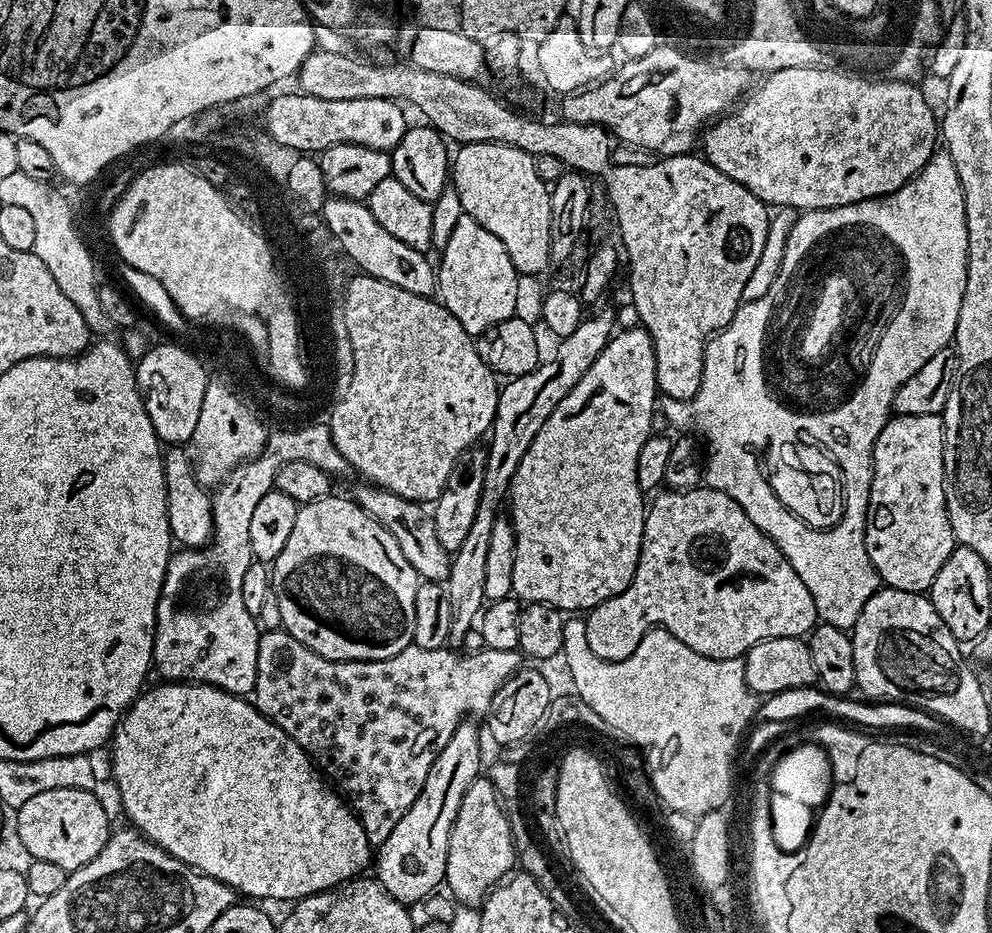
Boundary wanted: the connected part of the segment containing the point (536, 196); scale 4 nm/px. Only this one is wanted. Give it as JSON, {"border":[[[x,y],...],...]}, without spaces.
{"border":[[[466,144],[455,149],[450,160],[450,184],[456,188],[461,199],[463,215],[474,218],[510,254],[510,262],[517,273],[539,277],[541,271],[552,260],[552,239],[550,238],[550,198],[549,185],[544,185],[540,172],[536,169],[537,161],[522,150],[505,144]]]}

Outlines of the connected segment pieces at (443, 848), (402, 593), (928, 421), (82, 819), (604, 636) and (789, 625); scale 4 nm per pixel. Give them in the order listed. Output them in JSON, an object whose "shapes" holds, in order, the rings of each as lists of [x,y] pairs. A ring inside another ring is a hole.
{"shapes":[[[[463,720],[434,760],[426,776],[426,782],[410,810],[391,831],[386,842],[378,846],[375,858],[376,879],[391,897],[405,906],[423,903],[445,881],[446,858],[449,850],[449,834],[456,821],[462,798],[481,775],[482,744],[477,726]]],[[[327,494],[301,503],[297,507],[294,530],[290,530],[290,538],[286,538],[286,546],[282,546],[282,554],[278,554],[278,558],[270,568],[270,588],[274,593],[274,604],[276,600],[276,608],[280,611],[280,620],[284,623],[281,624],[283,631],[290,633],[295,640],[302,642],[307,648],[327,660],[385,660],[406,650],[412,643],[414,634],[414,598],[421,582],[414,566],[410,566],[410,562],[402,558],[402,550],[398,550],[398,542],[390,538],[388,531],[373,516],[367,516],[350,498],[342,500],[338,496],[327,496]]],[[[943,415],[939,416],[896,416],[892,418],[892,421],[889,419],[883,430],[878,434],[878,438],[876,439],[876,445],[872,447],[872,491],[868,493],[868,511],[874,517],[874,524],[876,520],[876,529],[871,529],[870,536],[877,540],[880,544],[889,544],[892,549],[889,552],[880,552],[875,553],[874,563],[876,565],[876,570],[880,574],[880,579],[883,581],[887,587],[897,588],[898,590],[906,590],[907,592],[918,592],[921,594],[927,593],[929,589],[932,587],[932,583],[934,582],[934,578],[938,574],[938,570],[942,565],[946,562],[946,558],[952,552],[953,548],[957,547],[956,537],[952,534],[952,527],[950,526],[950,522],[948,521],[948,511],[946,510],[946,502],[944,501],[944,417]],[[897,488],[898,491],[904,492],[912,492],[915,488],[928,488],[928,532],[924,528],[908,528],[905,532],[899,532],[896,527],[904,528],[908,524],[908,520],[904,516],[899,516],[898,513],[892,512],[887,516],[888,512],[888,495],[891,494],[892,491]],[[919,564],[925,564],[928,569],[925,572],[916,572],[916,567]]],[[[86,789],[47,790],[35,795],[34,798],[27,799],[24,806],[15,809],[14,827],[34,860],[54,862],[65,868],[67,872],[76,872],[100,853],[102,846],[106,846],[108,841],[110,827],[108,828],[108,812],[104,809],[103,802],[96,796],[98,795],[95,791]]],[[[636,575],[632,585],[622,594],[612,596],[597,608],[591,609],[586,616],[586,638],[590,650],[603,660],[625,660],[634,654],[638,642],[653,626],[664,626],[668,620],[668,604],[656,597],[656,588],[652,584],[644,585],[643,575]]],[[[693,486],[684,491],[660,490],[654,497],[656,501],[651,501],[644,518],[640,568],[676,568],[674,631],[690,650],[710,658],[734,660],[763,640],[811,633],[818,623],[818,613],[810,590],[806,590],[779,546],[760,532],[725,492],[711,486]]]]}

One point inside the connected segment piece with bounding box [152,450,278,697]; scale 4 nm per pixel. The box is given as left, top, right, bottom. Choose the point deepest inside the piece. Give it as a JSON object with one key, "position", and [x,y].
{"position":[204,635]}

